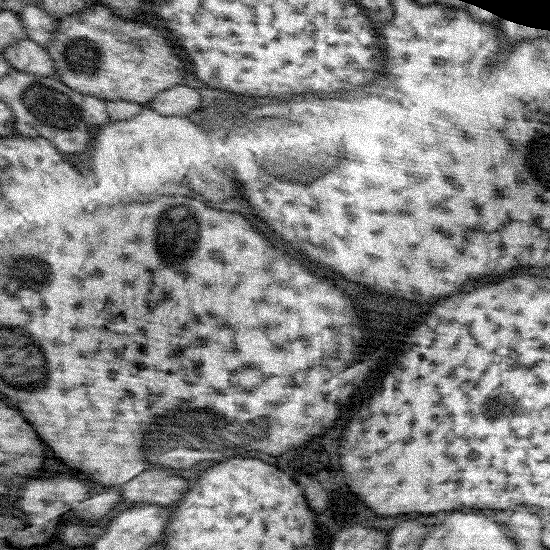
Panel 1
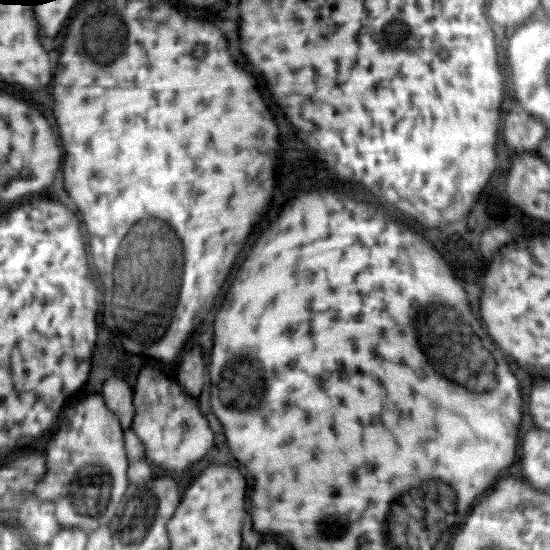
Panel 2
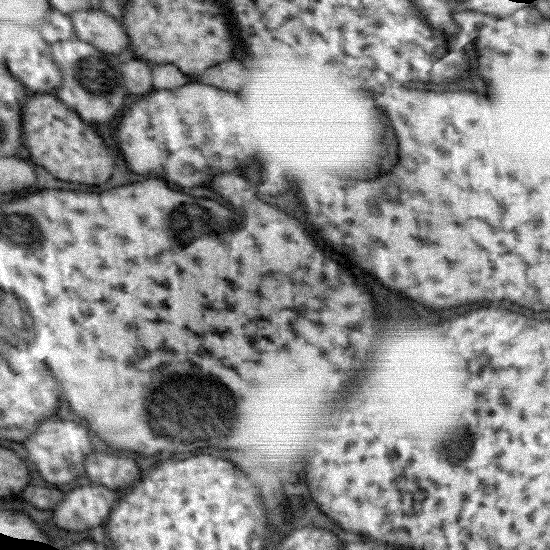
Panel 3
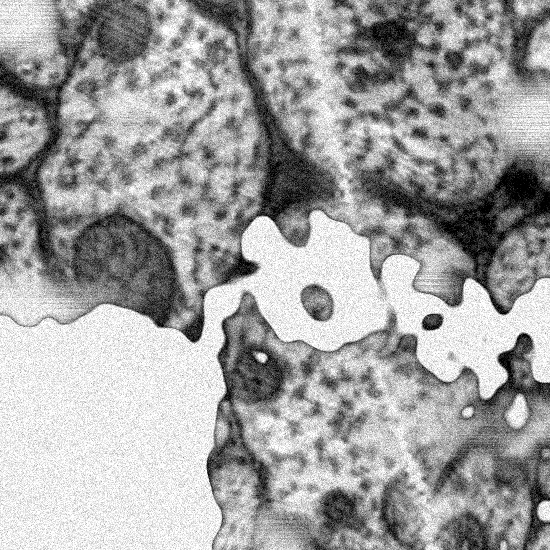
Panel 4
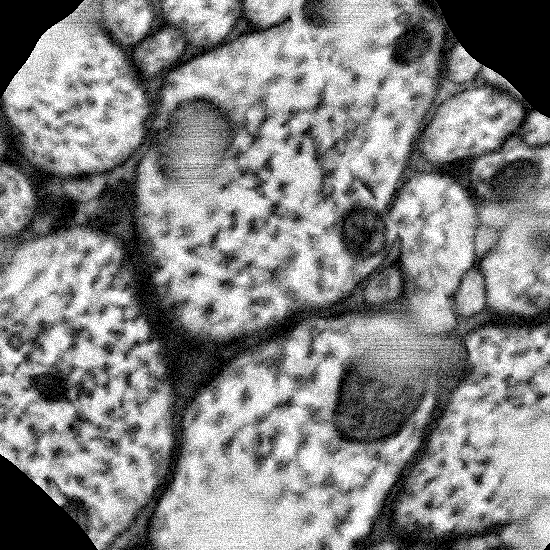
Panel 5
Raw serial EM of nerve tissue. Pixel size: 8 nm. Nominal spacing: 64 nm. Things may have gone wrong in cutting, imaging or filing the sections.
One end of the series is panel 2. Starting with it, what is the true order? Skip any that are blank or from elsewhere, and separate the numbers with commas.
2, 4, 1, 5, 3

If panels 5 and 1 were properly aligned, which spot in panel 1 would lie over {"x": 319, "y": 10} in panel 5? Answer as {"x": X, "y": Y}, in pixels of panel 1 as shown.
{"x": 35, "y": 371}

